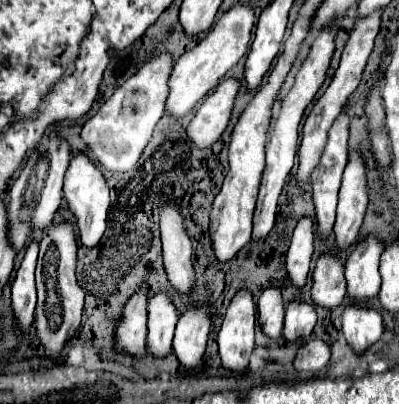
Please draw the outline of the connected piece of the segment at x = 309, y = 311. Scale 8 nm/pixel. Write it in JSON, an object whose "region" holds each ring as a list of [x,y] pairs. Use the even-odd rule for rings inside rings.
{"region":[[[292,301],[286,307],[286,321],[284,321],[284,337],[288,341],[306,339],[316,325],[316,311],[306,301]]]}

